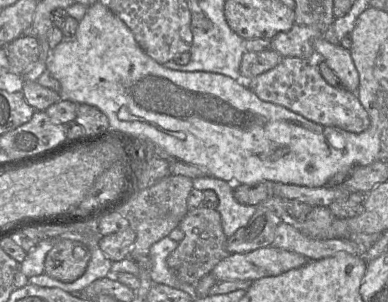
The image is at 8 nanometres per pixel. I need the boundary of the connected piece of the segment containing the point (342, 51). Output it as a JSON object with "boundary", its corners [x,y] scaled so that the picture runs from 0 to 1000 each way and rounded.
{"boundary":[[[835,123],[809,136],[812,185],[835,199],[874,255],[884,288],[918,308],[925,288],[925,245],[902,179],[902,166],[874,146],[856,146]]]}

